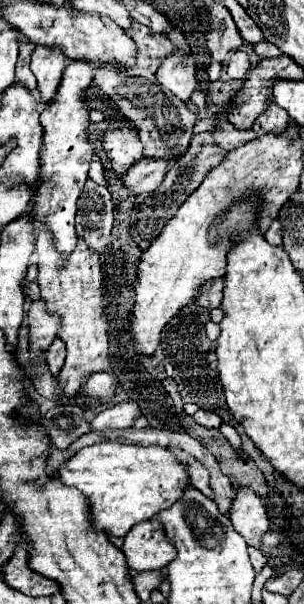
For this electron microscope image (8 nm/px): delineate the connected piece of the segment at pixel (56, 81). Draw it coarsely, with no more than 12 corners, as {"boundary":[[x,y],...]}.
{"boundary":[[37,46],[31,72],[41,102],[51,104],[67,58],[59,48]]}

